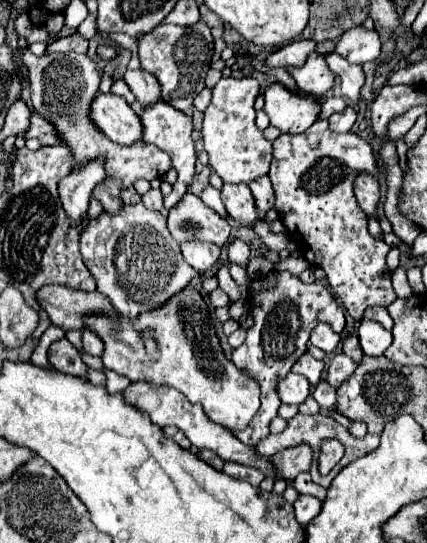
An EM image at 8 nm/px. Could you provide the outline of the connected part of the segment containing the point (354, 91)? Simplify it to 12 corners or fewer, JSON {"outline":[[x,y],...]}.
{"outline":[[324,55],[328,67],[342,79],[342,95],[362,101],[364,73],[340,55]]}

